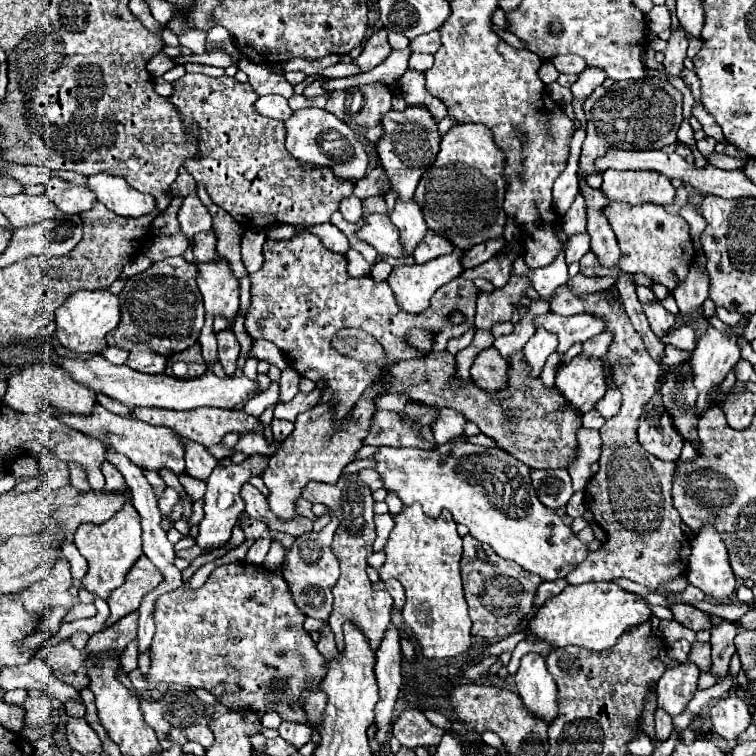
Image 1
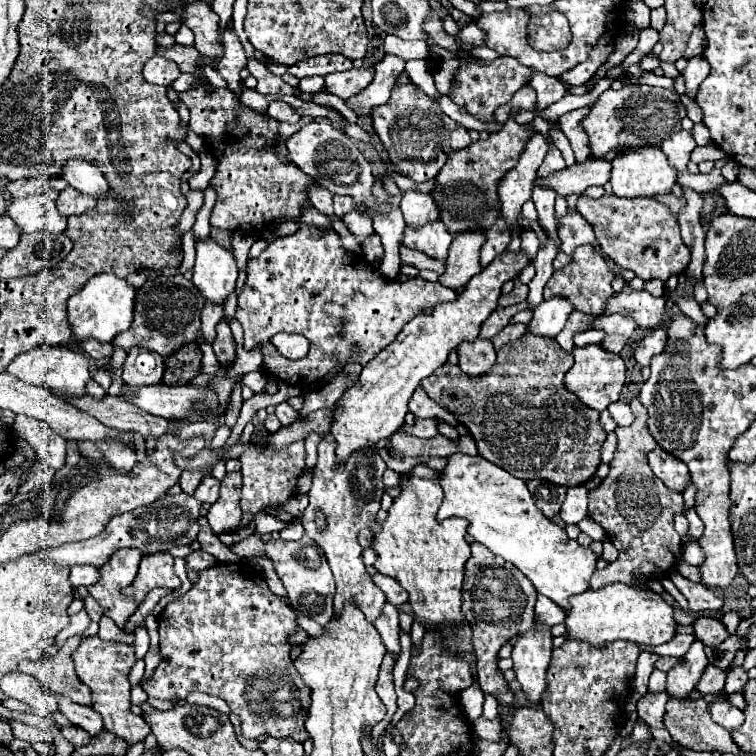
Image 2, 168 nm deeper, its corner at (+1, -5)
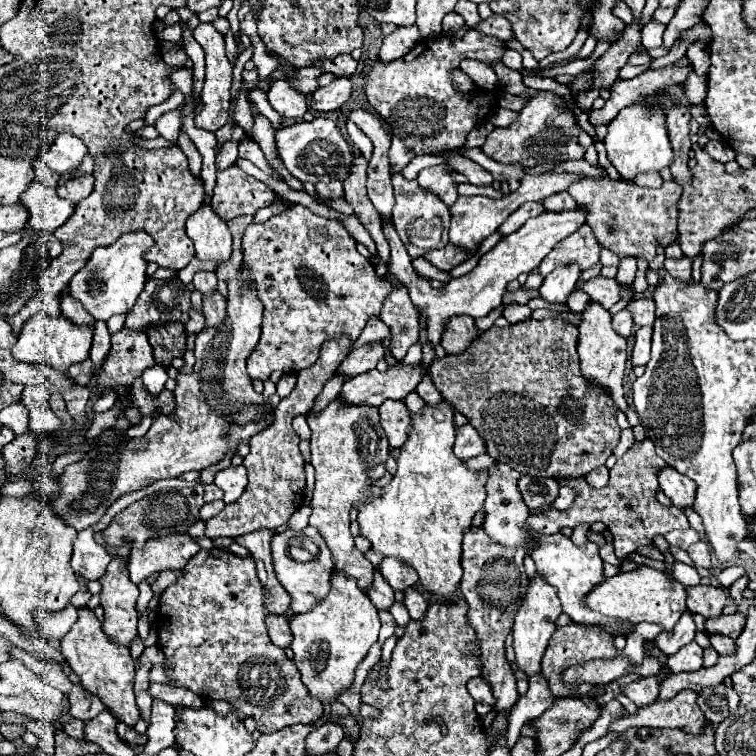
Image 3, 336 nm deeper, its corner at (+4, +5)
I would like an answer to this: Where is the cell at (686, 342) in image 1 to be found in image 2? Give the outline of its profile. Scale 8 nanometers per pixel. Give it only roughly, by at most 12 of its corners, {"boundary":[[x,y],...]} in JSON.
{"boundary":[[661,327],[641,339],[635,361],[649,365],[663,353],[667,333]]}

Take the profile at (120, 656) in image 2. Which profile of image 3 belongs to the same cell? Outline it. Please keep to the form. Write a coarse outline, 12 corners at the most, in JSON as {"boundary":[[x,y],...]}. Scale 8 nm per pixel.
{"boundary":[[88,607],[60,651],[126,725],[140,717],[130,649]]}

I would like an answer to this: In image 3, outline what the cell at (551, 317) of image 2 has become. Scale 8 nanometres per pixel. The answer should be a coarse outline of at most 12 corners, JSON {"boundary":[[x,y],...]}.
{"boundary":[[578,265],[554,269],[542,283],[542,299],[566,303],[580,277]]}

